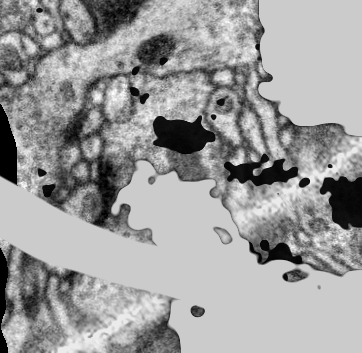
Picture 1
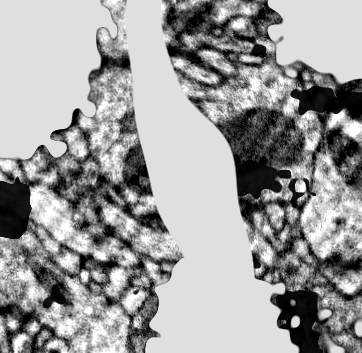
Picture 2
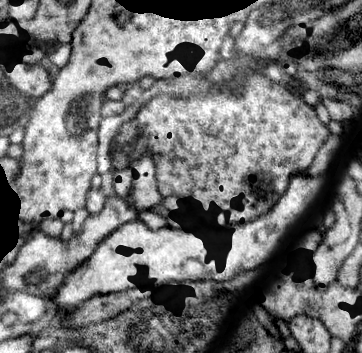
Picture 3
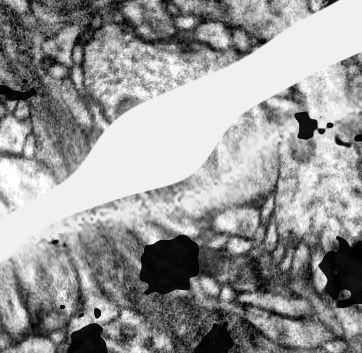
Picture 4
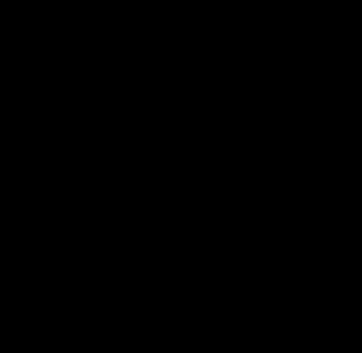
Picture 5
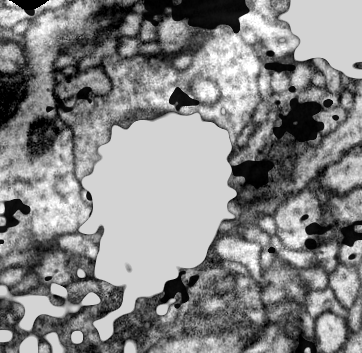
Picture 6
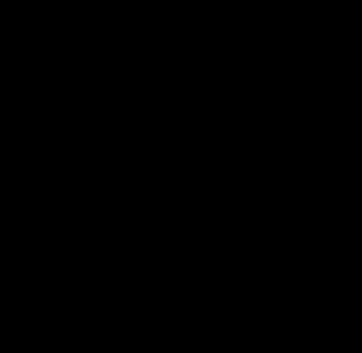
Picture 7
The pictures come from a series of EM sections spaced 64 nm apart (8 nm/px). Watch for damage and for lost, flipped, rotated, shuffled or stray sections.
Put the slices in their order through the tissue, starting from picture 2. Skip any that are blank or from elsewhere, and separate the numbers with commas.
2, 6, 1, 4, 3

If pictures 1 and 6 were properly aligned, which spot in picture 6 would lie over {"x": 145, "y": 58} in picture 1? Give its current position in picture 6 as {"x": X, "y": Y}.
{"x": 47, "y": 120}

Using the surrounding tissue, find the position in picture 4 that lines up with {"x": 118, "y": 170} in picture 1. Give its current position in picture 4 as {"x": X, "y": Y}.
{"x": 186, "y": 54}

